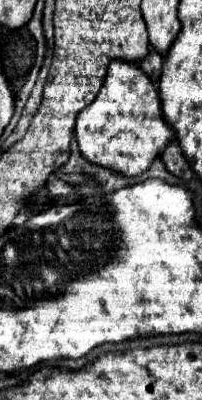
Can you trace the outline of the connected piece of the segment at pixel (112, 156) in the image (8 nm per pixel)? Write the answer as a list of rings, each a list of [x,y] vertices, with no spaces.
[[[113,59],[95,101],[77,115],[75,137],[87,161],[133,177],[149,169],[153,159],[175,137],[175,131],[163,119],[161,99],[153,79],[137,63]]]

